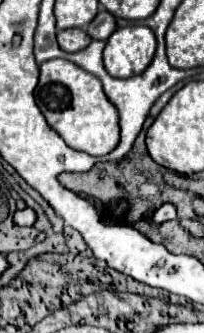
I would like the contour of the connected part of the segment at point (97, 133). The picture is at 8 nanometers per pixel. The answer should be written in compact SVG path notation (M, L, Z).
M52 59L40 65L40 81L36 87L36 103L44 113L48 125L76 151L94 157L108 155L120 143L118 109L104 95L102 83L82 67L66 59Z

